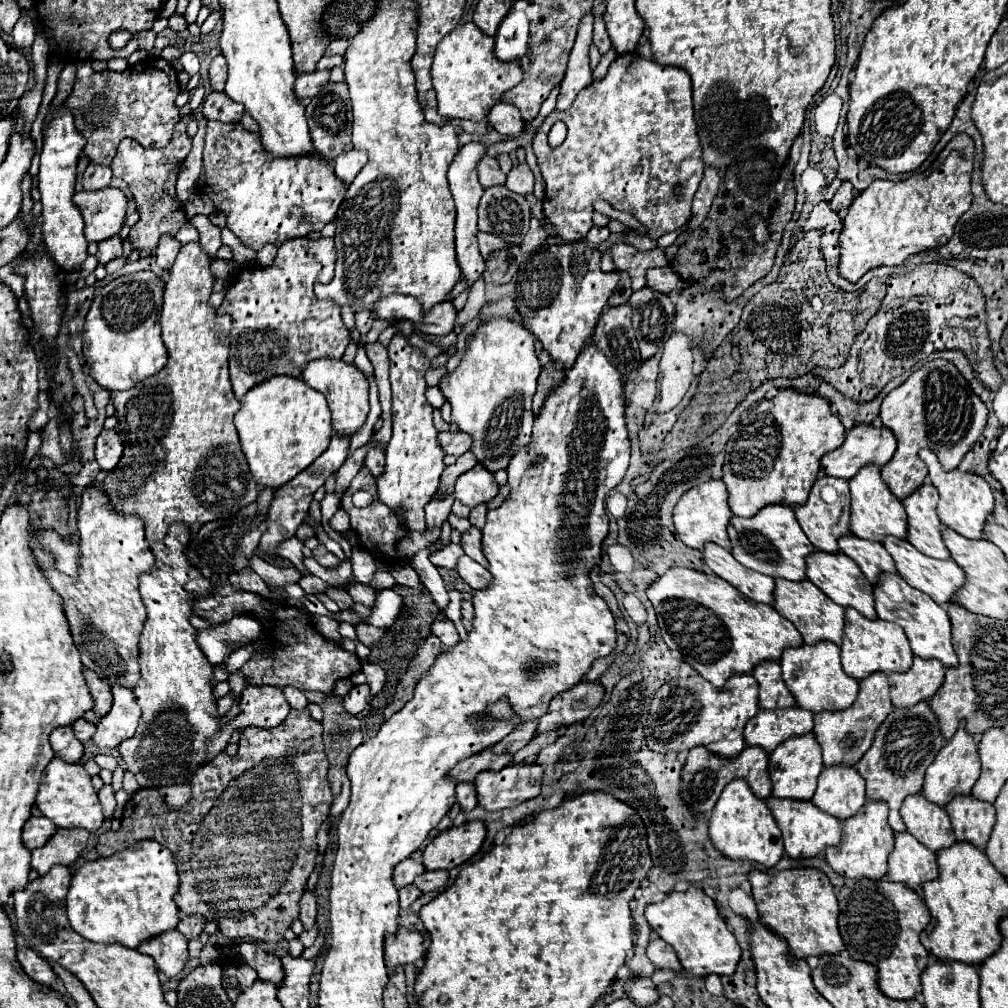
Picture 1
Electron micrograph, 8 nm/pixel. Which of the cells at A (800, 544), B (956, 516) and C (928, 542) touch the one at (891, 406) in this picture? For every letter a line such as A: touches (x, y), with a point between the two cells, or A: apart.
A: apart
B: touches (936, 457)
C: touches (914, 490)

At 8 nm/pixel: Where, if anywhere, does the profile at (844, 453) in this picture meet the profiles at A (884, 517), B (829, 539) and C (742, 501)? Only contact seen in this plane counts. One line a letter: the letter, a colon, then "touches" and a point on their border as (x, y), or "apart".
A: touches (863, 467)
B: touches (836, 477)
C: touches (832, 450)

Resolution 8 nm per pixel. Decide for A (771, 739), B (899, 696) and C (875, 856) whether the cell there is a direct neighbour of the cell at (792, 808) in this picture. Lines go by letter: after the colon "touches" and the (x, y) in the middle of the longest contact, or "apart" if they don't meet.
A: apart
B: apart
C: touches (839, 839)

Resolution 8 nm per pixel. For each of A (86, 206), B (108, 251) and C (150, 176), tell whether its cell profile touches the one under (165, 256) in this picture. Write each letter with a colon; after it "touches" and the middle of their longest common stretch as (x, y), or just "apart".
A: apart
B: apart
C: touches (160, 237)

